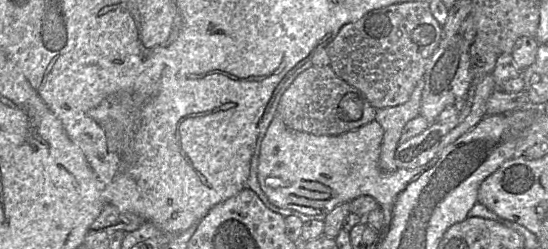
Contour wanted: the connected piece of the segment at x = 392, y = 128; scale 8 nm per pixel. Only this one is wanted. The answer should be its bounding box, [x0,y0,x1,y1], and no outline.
[375,79,424,172]

